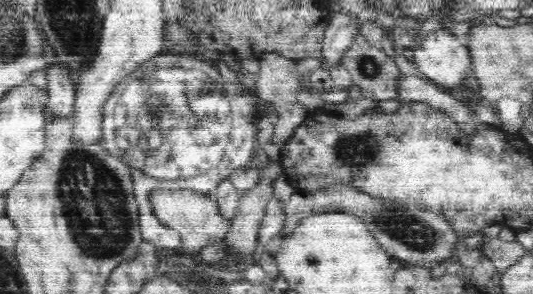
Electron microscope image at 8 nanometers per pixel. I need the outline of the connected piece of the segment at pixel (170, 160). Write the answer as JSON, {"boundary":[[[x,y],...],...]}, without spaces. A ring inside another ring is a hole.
{"boundary":[[[166,50],[153,56],[147,63],[141,64],[135,72],[117,83],[115,91],[104,105],[100,142],[103,149],[109,151],[111,155],[121,158],[123,162],[127,161],[125,164],[130,167],[133,175],[134,199],[138,207],[138,224],[141,225],[142,238],[145,241],[152,241],[159,247],[179,247],[182,245],[182,239],[179,239],[179,235],[171,231],[171,228],[163,227],[157,216],[153,215],[148,198],[149,191],[165,187],[170,190],[189,189],[203,195],[212,195],[216,187],[223,180],[229,179],[233,171],[248,167],[254,156],[253,147],[257,138],[259,119],[253,109],[255,93],[242,89],[239,81],[236,84],[225,81],[215,67],[209,67],[199,59],[195,65],[191,65],[193,69],[180,68],[181,63],[179,67],[175,67],[177,55],[169,53],[171,51]],[[157,65],[165,65],[169,69],[157,69]],[[151,109],[159,113],[155,115],[159,119],[155,119]],[[135,167],[143,169],[143,173],[147,175],[143,175]]]}

